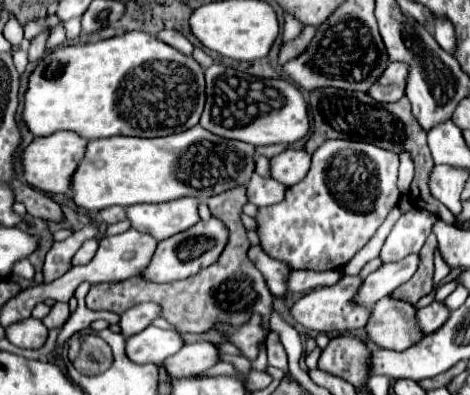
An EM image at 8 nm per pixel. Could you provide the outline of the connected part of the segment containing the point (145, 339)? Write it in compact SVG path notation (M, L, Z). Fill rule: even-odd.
M157 326L145 328L143 332L125 340L127 358L135 364L161 364L167 356L173 356L183 346L179 332L161 330Z

